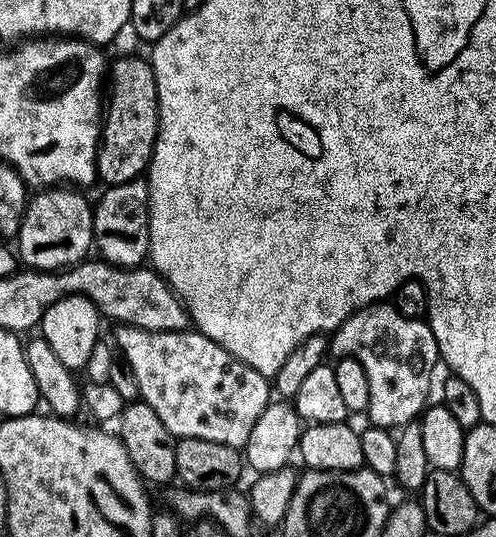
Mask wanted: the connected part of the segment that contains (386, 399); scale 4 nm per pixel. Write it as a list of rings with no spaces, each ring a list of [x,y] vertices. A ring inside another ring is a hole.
[[[389,301],[375,302],[343,320],[333,331],[328,350],[335,359],[355,358],[364,364],[364,372],[368,372],[366,414],[373,425],[401,428],[415,421],[426,409],[434,365],[440,362],[429,321],[404,316]]]

